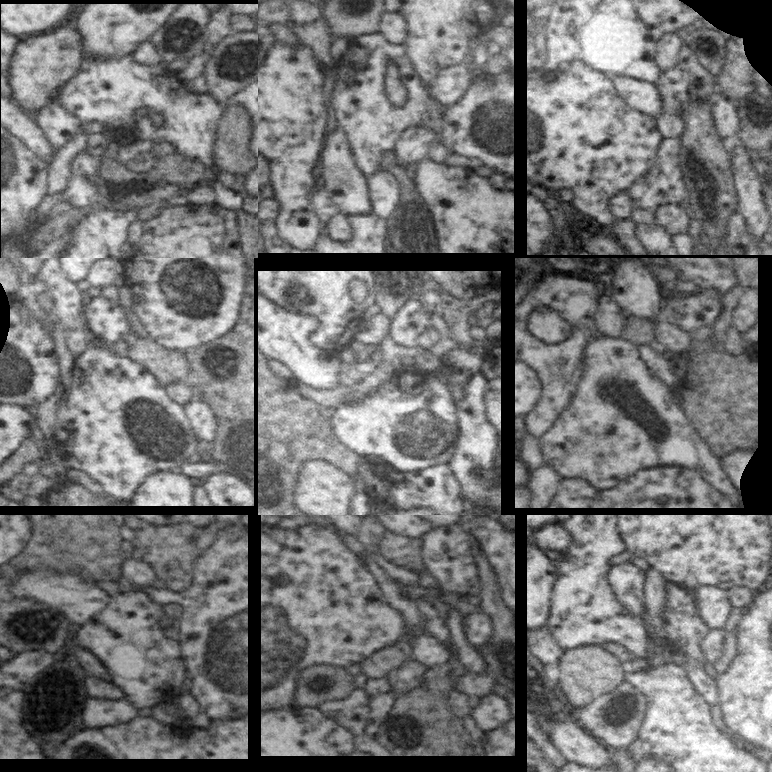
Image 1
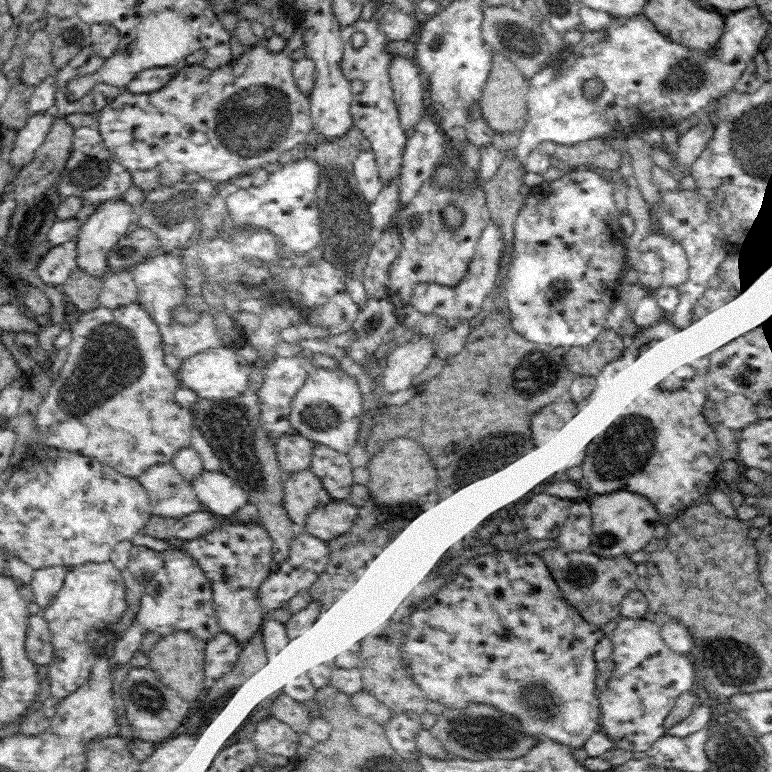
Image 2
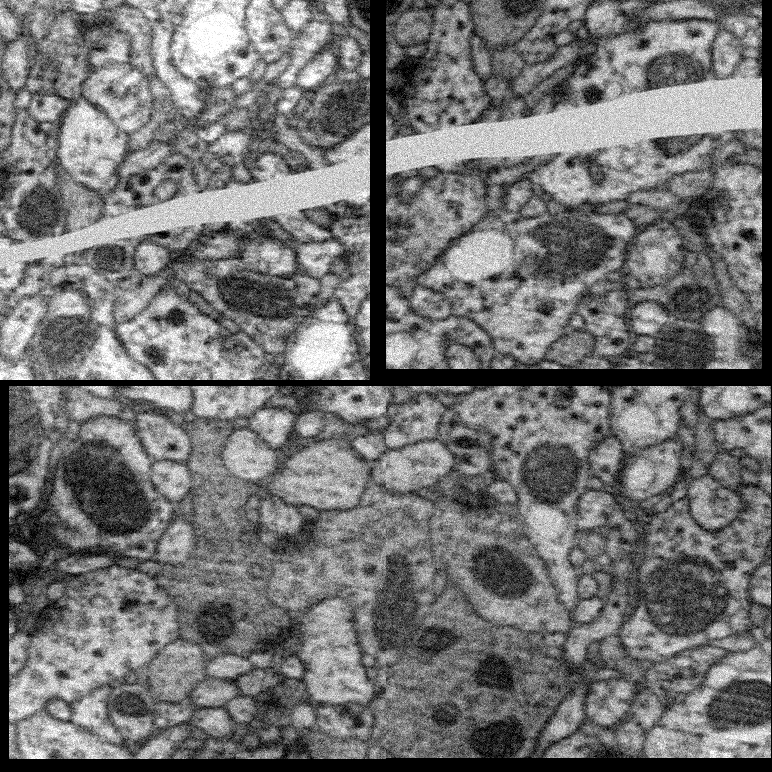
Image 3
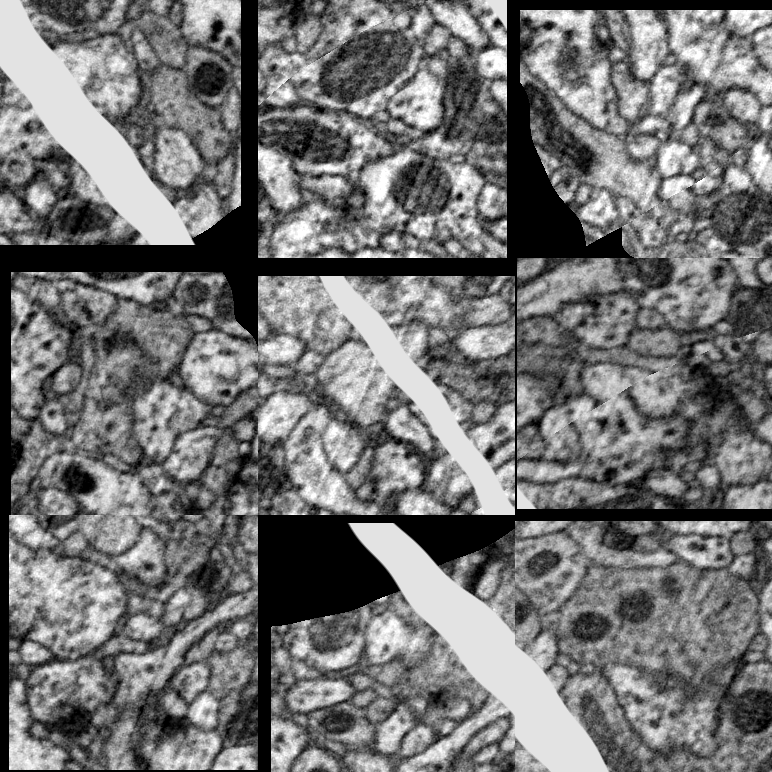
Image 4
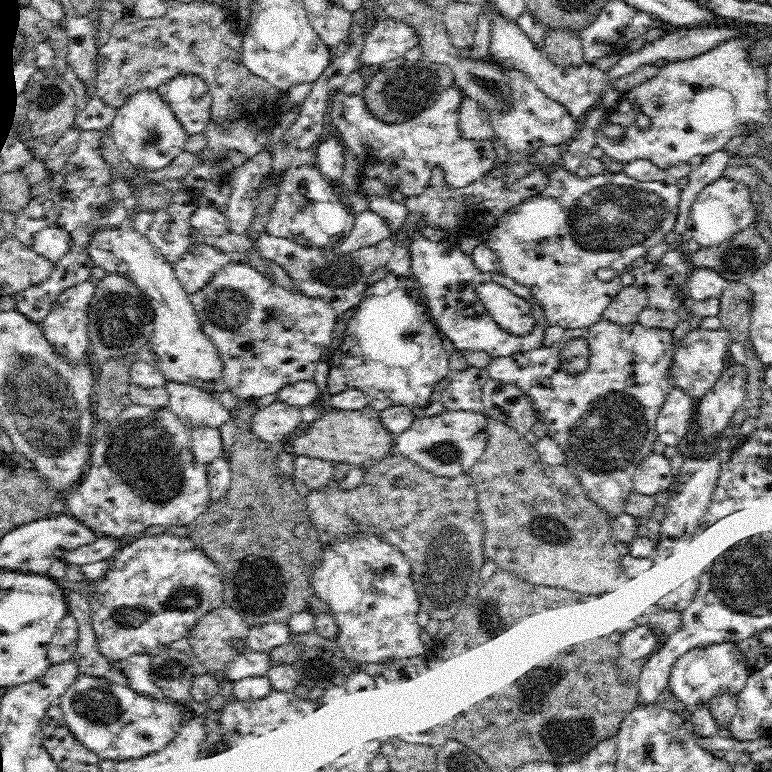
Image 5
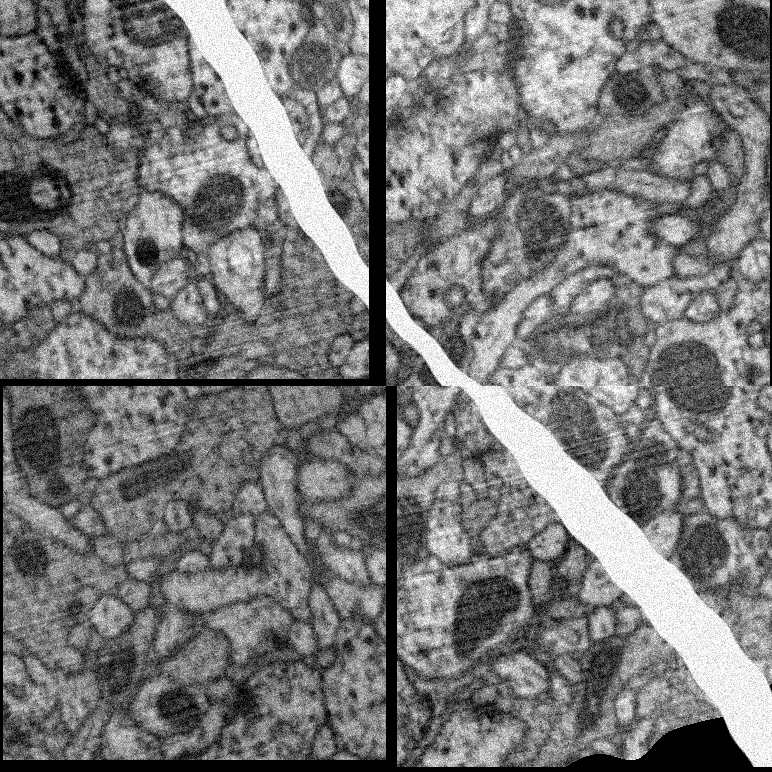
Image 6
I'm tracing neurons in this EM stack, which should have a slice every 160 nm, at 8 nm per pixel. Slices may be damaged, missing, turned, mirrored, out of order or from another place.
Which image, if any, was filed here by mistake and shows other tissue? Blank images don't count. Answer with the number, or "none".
none

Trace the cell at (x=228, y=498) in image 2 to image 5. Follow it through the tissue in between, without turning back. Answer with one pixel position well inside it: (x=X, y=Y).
(x=205, y=445)

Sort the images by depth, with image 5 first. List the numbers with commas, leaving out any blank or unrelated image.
5, 3, 4, 6, 2, 1

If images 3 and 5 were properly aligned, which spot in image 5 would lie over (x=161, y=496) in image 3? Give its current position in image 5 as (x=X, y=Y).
(x=207, y=463)

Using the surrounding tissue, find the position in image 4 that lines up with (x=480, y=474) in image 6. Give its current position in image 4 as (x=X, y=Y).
(x=317, y=18)

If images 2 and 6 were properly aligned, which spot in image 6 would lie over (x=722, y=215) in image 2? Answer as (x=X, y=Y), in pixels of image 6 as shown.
(x=404, y=7)

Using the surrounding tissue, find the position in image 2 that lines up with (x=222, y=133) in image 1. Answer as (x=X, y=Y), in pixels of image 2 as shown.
(x=527, y=102)

